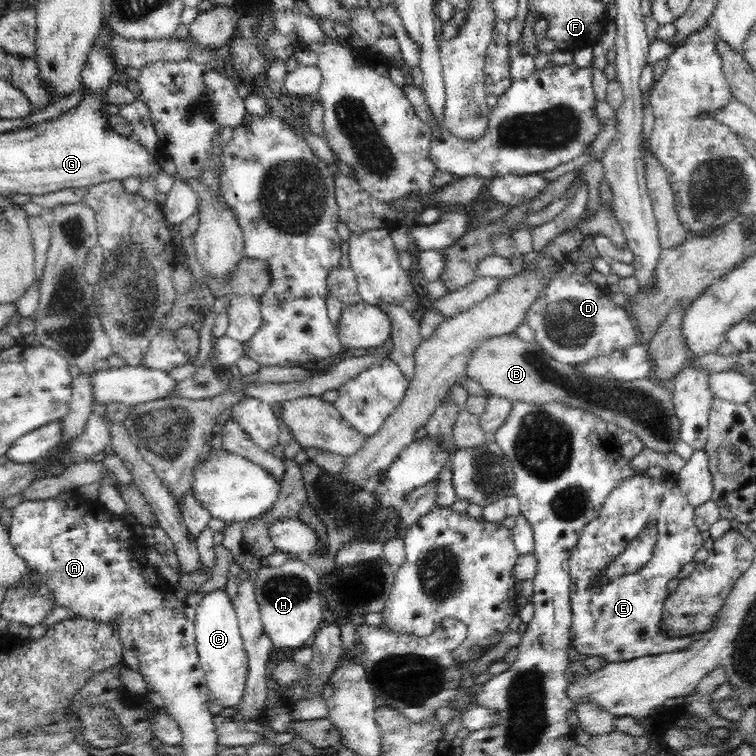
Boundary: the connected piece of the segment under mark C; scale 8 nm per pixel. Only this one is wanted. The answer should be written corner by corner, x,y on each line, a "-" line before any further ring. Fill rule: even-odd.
215,590
207,594
195,610
195,634
197,652
205,671
209,694
225,707
239,706
243,697
247,673
248,656
239,630
235,604
225,591

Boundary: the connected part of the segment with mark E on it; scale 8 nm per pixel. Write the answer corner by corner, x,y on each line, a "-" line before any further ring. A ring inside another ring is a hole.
632,476
618,482
604,500
600,514
589,522
581,531
576,546
571,550
569,558
569,573
571,576
570,592
573,622
571,627
572,643
584,656
602,656
608,664
630,662
642,657
672,653
685,650
692,642
700,639
703,634
694,637
668,638
662,634
661,615
664,602
671,594
668,582
685,564
693,560
694,553
702,548
701,530
694,522
695,506
686,498
685,492
677,485
677,477
656,479
650,476
-
648,525
656,525
657,540
652,556
640,570
630,574
617,575
616,578
603,580
603,570
624,552
630,542
640,536
640,531

